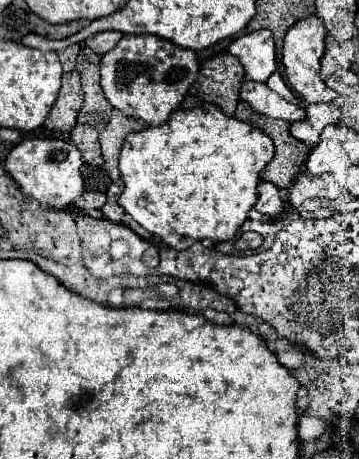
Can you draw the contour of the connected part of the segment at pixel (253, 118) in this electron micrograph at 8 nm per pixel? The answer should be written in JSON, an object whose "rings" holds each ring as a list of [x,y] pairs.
{"rings":[[[244,100],[238,102],[234,116],[238,120],[250,122],[256,128],[260,128],[266,136],[272,138],[272,142],[276,146],[276,156],[262,170],[260,180],[272,182],[278,188],[290,188],[292,182],[294,182],[294,178],[300,174],[300,170],[302,170],[302,166],[306,162],[306,156],[310,152],[310,148],[304,142],[296,140],[290,134],[290,130],[288,130],[290,122],[286,122],[286,120],[274,120],[270,116],[262,116],[262,114],[254,112],[250,108],[250,104],[246,104]]]}

